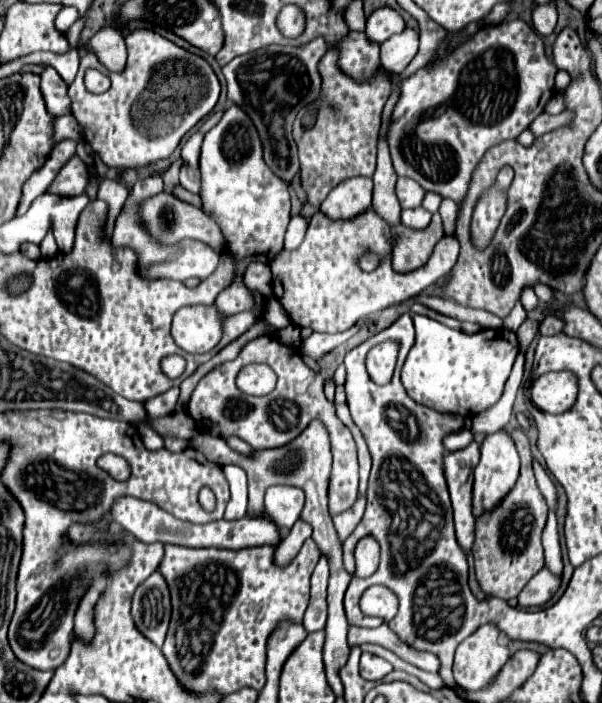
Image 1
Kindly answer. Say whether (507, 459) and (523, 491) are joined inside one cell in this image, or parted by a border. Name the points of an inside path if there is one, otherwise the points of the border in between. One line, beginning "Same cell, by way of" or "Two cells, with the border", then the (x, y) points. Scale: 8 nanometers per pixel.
Two cells, with the border (475, 519), (500, 505), (504, 498), (510, 494), (511, 489), (514, 489), (518, 481), (521, 460), (511, 434)

